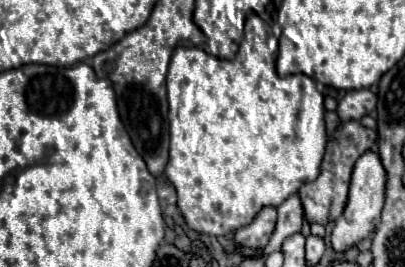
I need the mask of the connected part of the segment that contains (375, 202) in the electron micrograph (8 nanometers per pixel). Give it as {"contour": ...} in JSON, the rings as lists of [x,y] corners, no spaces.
{"contour":[[[365,151],[351,173],[351,183],[349,183],[349,197],[345,203],[345,209],[341,213],[341,217],[335,221],[333,233],[331,233],[331,245],[337,251],[347,251],[351,245],[363,241],[365,237],[371,237],[379,219],[381,219],[381,209],[385,203],[385,183],[387,183],[387,175],[385,175],[385,167],[377,155],[377,151]]]}

